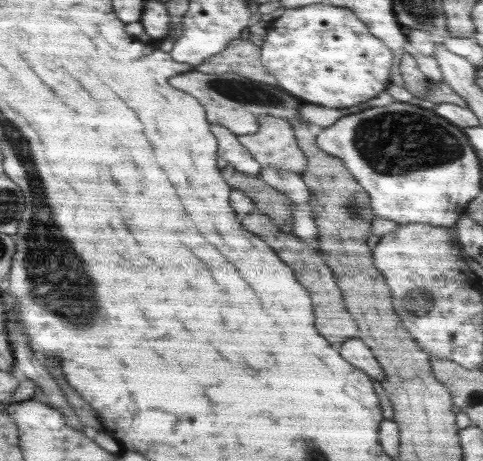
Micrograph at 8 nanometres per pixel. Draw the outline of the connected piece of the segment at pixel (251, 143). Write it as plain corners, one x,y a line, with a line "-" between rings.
261,115
257,132
237,136
261,167
274,166
292,173
305,172
304,152
298,147
293,127
285,119

